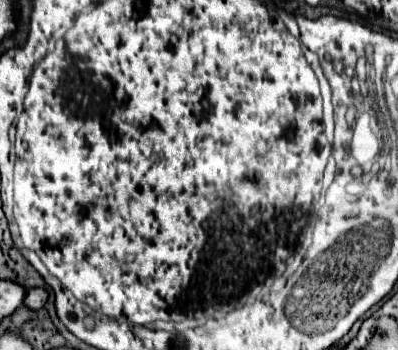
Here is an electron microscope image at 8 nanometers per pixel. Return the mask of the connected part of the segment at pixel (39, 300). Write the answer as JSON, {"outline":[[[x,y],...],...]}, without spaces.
{"outline":[[[27,289],[27,295],[25,295],[25,299],[23,299],[23,305],[27,307],[27,309],[41,309],[43,305],[45,305],[45,301],[47,301],[47,291],[45,289]]]}

